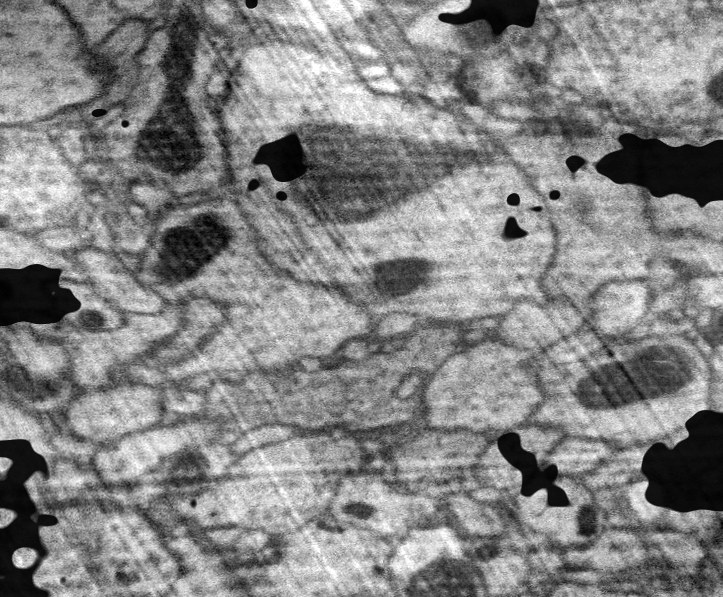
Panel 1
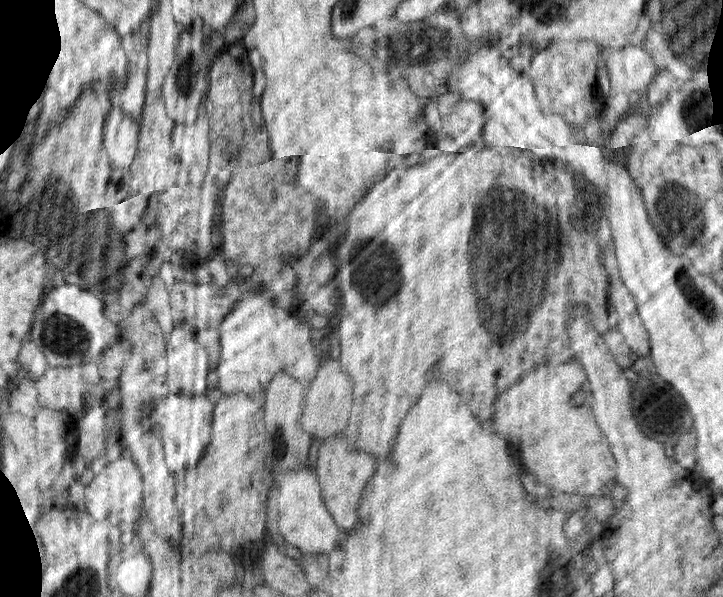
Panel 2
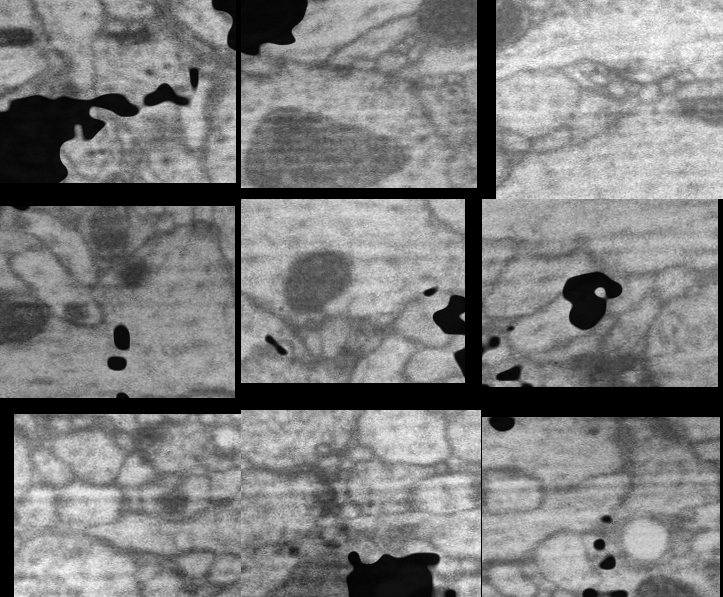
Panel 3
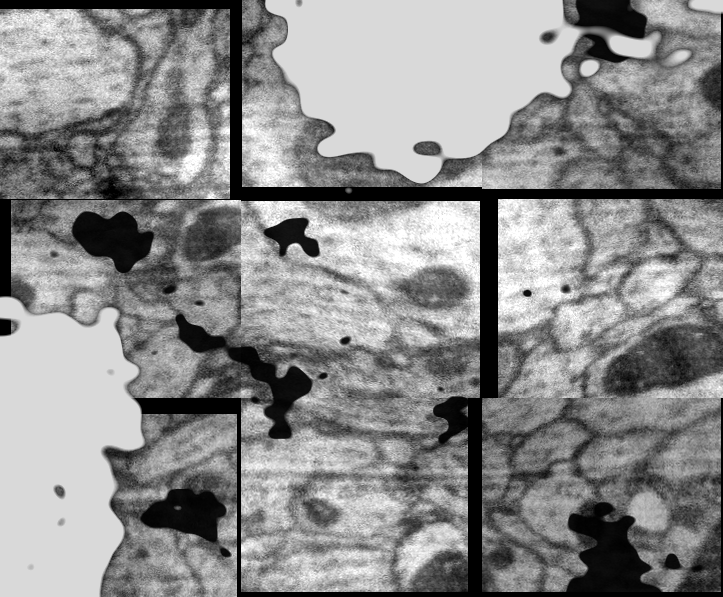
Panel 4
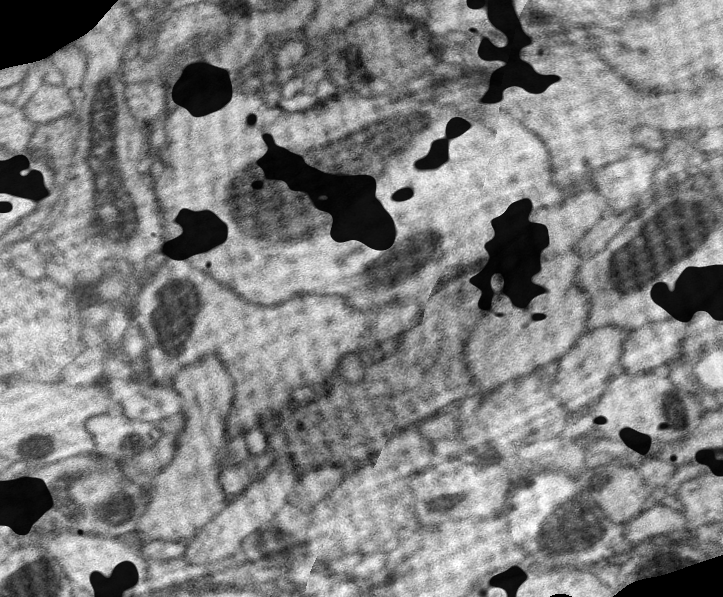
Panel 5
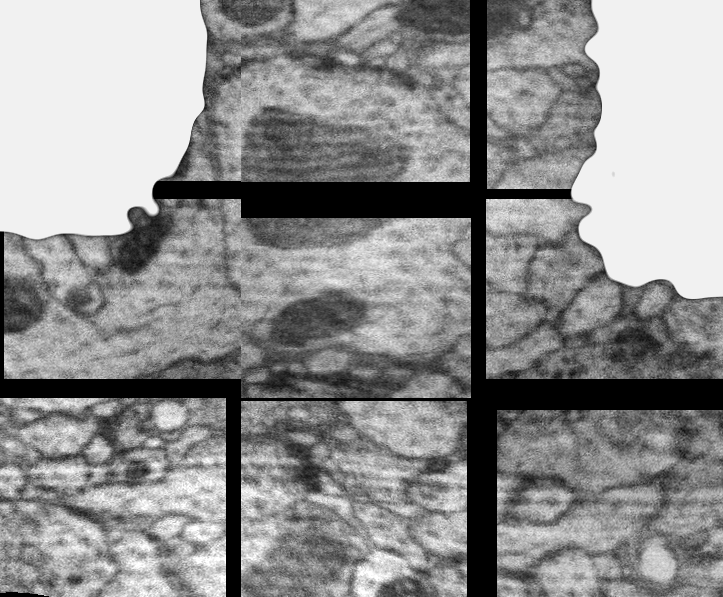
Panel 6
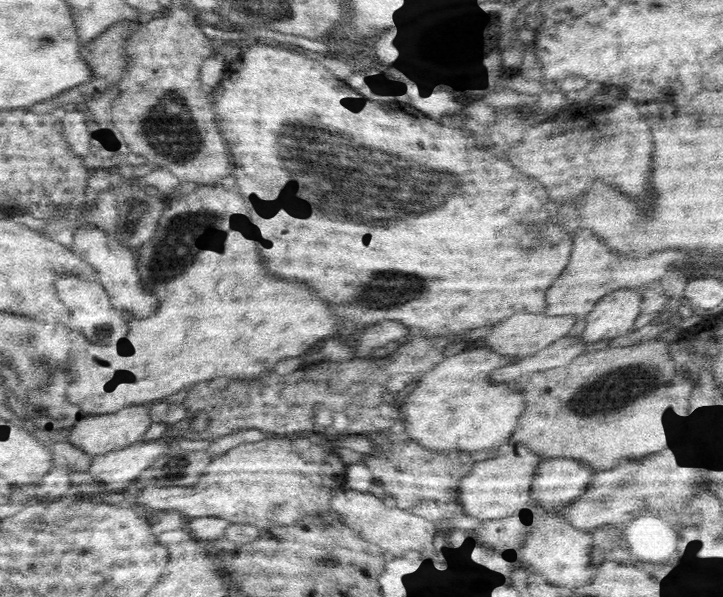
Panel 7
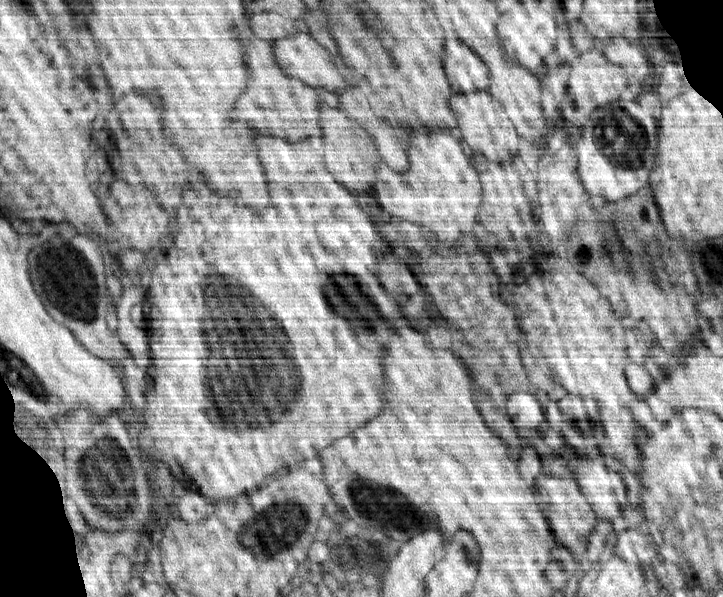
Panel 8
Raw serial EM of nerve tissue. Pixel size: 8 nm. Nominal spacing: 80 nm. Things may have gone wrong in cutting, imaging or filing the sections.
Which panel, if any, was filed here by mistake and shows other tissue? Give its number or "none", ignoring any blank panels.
none

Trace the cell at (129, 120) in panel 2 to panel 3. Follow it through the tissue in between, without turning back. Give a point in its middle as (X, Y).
(227, 569)

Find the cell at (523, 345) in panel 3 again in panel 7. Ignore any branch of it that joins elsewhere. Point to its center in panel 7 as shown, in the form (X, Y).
(613, 317)

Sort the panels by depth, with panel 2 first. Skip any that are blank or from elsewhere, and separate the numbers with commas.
2, 3, 6, 8, 7, 1, 5, 4

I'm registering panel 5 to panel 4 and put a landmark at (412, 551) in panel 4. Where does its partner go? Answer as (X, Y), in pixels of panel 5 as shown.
(531, 509)

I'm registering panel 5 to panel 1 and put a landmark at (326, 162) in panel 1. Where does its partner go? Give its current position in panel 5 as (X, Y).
(262, 195)

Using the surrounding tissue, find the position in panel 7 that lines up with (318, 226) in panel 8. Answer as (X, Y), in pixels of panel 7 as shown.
(458, 292)

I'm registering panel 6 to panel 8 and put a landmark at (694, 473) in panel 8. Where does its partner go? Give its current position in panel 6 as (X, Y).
(66, 554)

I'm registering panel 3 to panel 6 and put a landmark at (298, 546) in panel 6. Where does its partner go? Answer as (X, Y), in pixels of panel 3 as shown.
(319, 574)

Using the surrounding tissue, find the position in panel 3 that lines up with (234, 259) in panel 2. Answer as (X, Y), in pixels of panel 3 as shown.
(313, 458)

